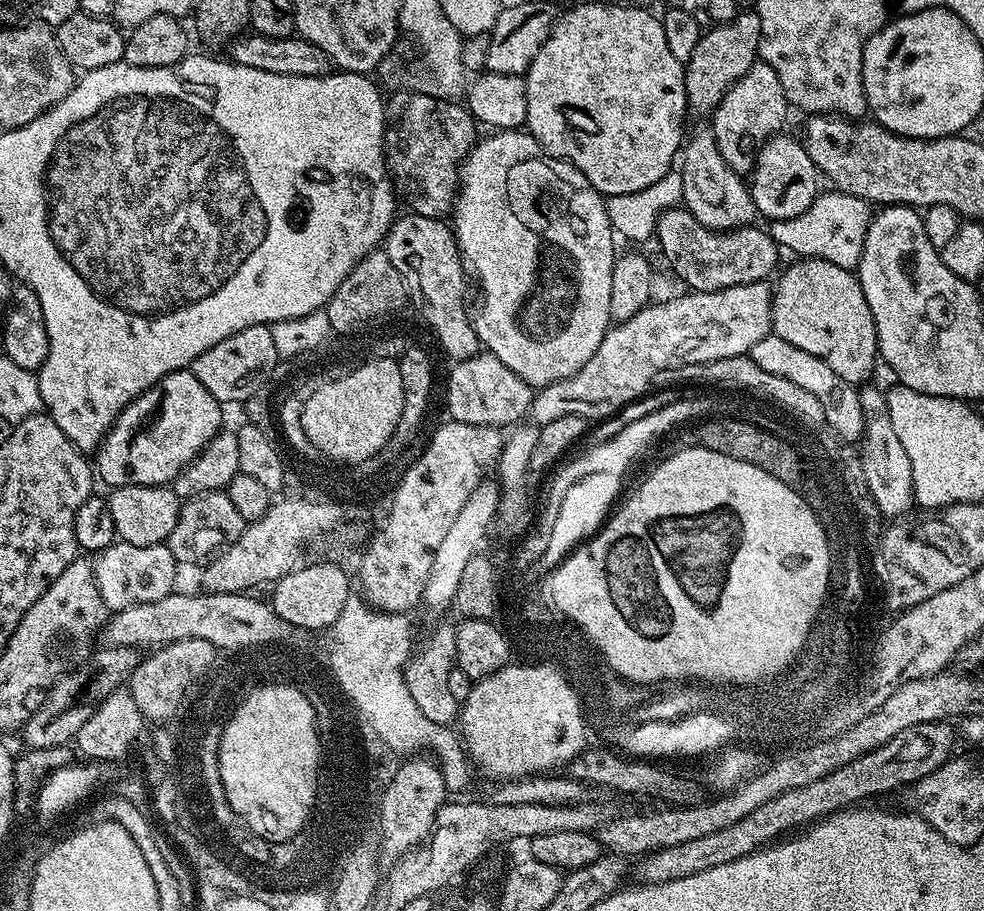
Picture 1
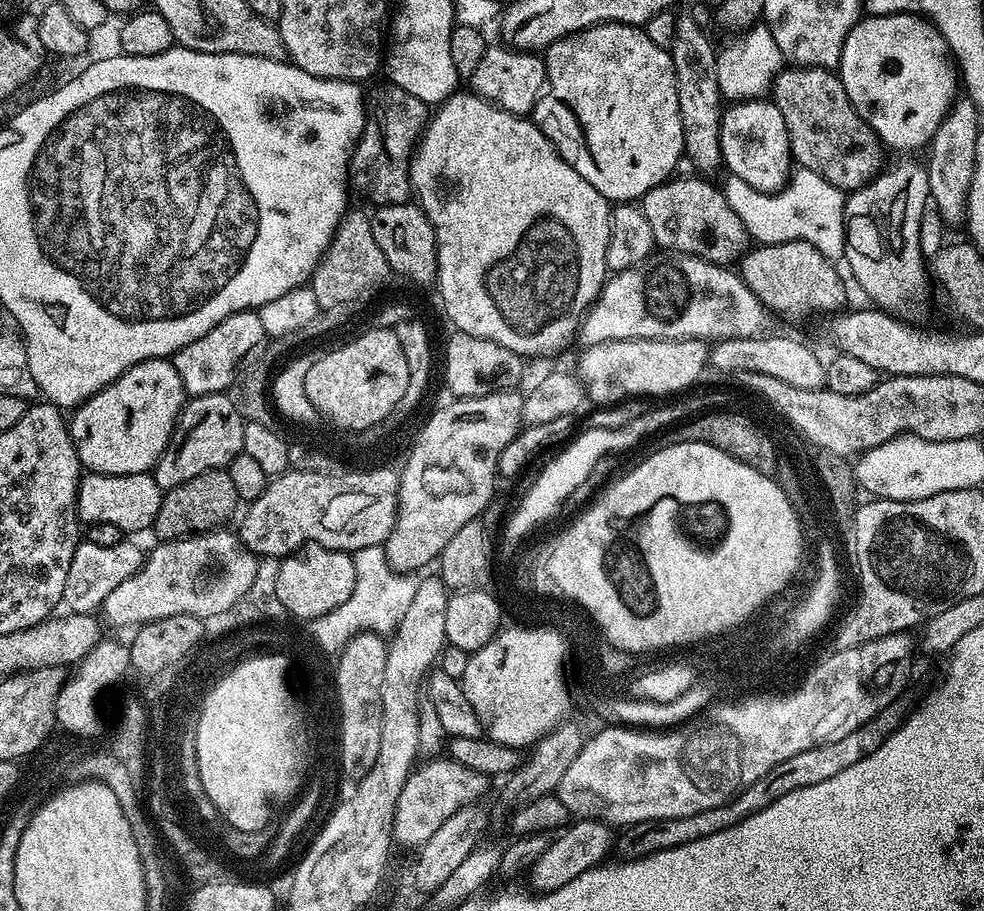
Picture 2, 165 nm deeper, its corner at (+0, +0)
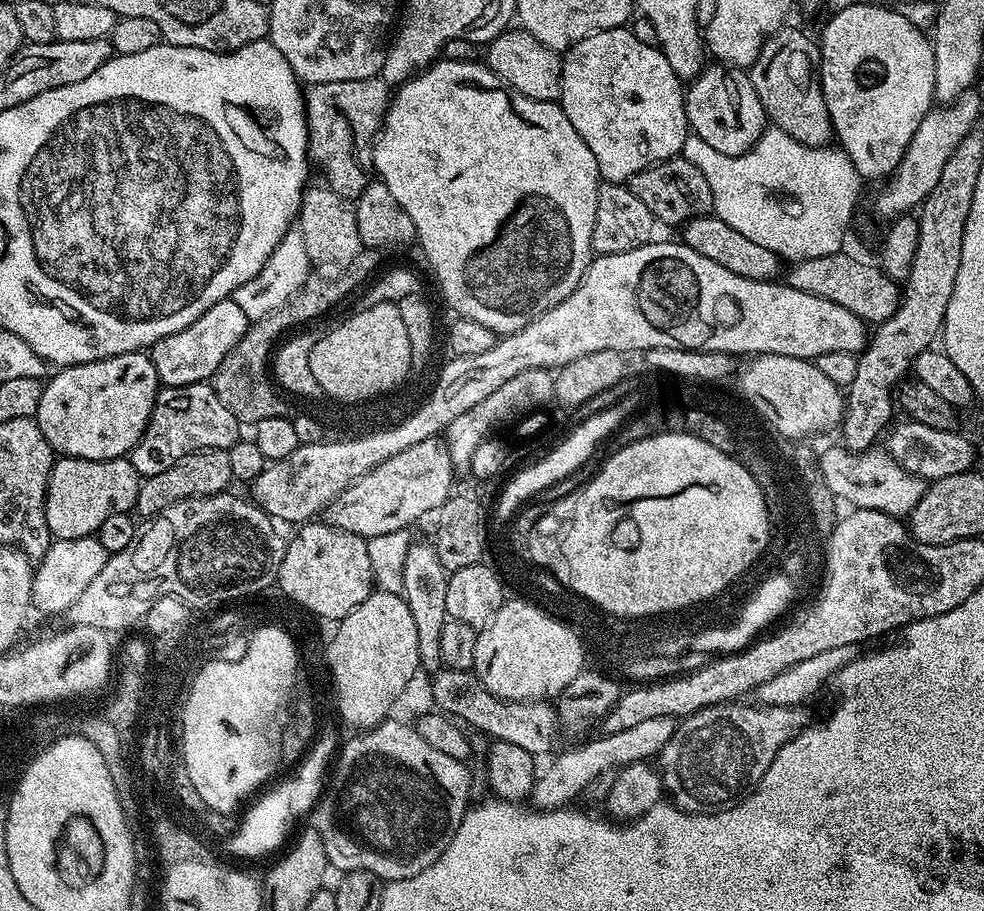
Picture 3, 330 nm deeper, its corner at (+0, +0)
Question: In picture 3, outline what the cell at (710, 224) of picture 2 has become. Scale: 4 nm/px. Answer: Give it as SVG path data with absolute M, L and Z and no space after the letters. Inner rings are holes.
M683 155L674 156L670 160L663 160L660 164L651 164L649 168L643 168L638 174L634 174L626 182L628 189L650 210L650 214L657 221L664 224L677 224L683 226L688 221L706 216L712 212L712 195L710 185L706 182L706 177L694 162L685 160Z

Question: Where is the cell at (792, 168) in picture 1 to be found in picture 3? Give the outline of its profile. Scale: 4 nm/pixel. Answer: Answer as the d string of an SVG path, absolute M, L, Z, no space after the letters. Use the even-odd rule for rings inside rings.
M719 62L709 63L695 80L687 85L684 109L691 135L702 138L714 150L737 156L749 152L766 127L764 107L750 82L747 71Z

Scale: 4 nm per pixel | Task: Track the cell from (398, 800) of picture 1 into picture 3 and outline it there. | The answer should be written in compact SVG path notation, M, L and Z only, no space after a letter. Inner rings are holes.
M414 542L406 554L404 567L404 591L402 593L406 606L410 606L410 615L414 617L414 627L418 629L418 654L420 667L428 674L441 671L440 639L442 626L448 621L446 610L446 586L449 573L445 572L442 562L438 562L438 554L431 543Z

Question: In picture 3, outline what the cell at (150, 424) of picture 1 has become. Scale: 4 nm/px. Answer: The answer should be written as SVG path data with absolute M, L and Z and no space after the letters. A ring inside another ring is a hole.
M144 350L118 354L114 358L106 358L98 362L69 364L53 371L47 377L42 390L42 402L38 402L34 419L53 453L61 457L118 460L127 457L142 438L150 422L150 414L154 410L156 394L161 387L158 370L154 370L152 357Z

